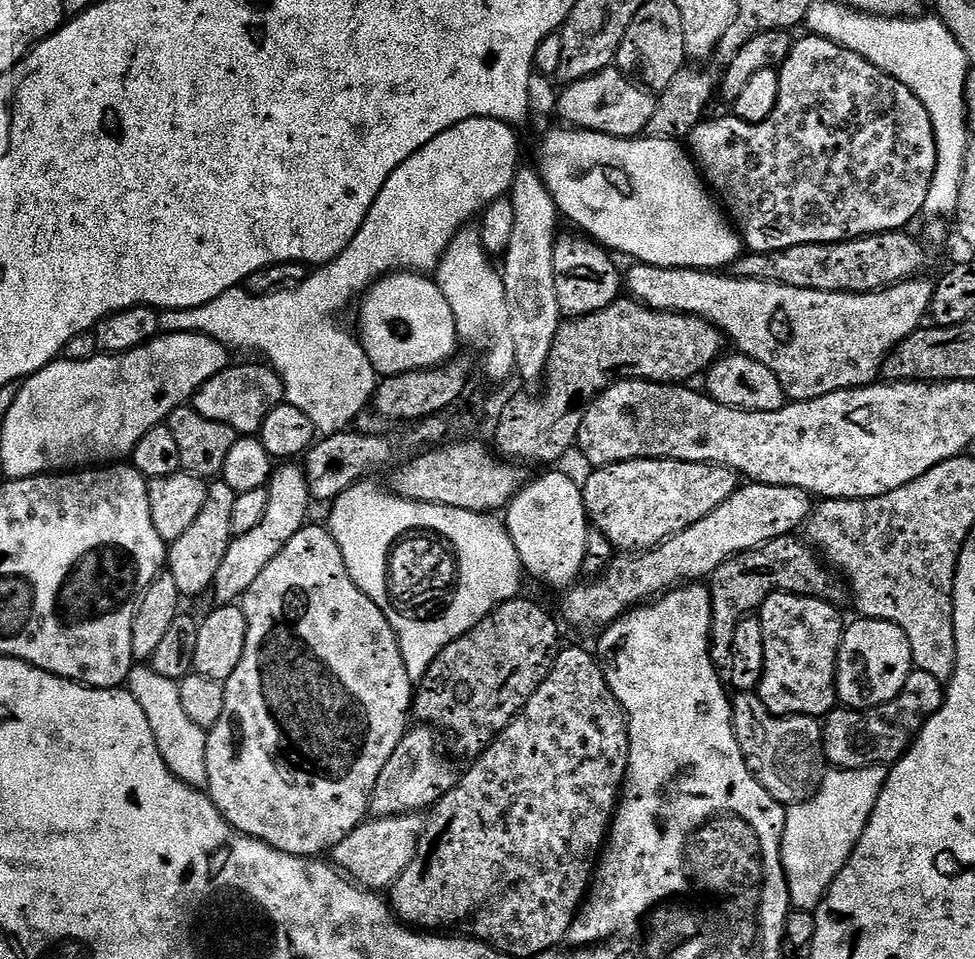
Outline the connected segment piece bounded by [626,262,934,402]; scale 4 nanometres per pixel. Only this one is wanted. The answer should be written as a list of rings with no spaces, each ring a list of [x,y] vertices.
[[[639,262],[631,266],[633,268],[626,272],[626,292],[631,299],[659,312],[684,312],[710,322],[724,333],[739,355],[754,358],[762,362],[766,370],[774,370],[774,378],[782,382],[785,397],[792,402],[822,398],[843,388],[867,388],[881,375],[884,359],[925,323],[934,287],[931,279],[917,278],[904,280],[881,292],[823,292],[774,282],[738,280],[716,270],[659,268]]]

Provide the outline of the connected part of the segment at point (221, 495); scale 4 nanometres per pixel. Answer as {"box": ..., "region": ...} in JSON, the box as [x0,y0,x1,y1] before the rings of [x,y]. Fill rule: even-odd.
{"box":[166,478,237,597],"region":[[[223,478],[209,483],[206,504],[202,506],[198,518],[194,518],[182,538],[167,545],[166,572],[174,578],[174,586],[178,586],[181,597],[207,593],[215,582],[218,566],[222,566],[222,558],[226,558],[226,550],[230,550],[230,542],[234,538],[230,530],[230,510],[234,510],[237,495],[237,492],[230,490],[230,486],[226,486]]]}

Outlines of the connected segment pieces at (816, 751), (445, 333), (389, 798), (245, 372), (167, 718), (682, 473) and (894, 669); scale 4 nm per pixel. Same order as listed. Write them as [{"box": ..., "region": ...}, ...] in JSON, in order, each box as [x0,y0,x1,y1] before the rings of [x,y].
[{"box":[731,692,829,806],"region":[[[741,692],[731,697],[732,725],[738,738],[738,746],[744,755],[746,766],[754,778],[780,804],[791,806],[812,799],[822,786],[825,772],[829,771],[828,759],[824,756],[824,729],[814,716],[774,716],[761,702],[759,695]]]},{"box":[359,272,457,377],"region":[[[389,272],[377,280],[359,301],[360,345],[366,350],[377,377],[397,376],[439,368],[457,355],[456,319],[431,275]]]},{"box":[370,726,458,817],"region":[[[412,726],[404,733],[402,742],[394,746],[394,754],[390,754],[386,766],[382,766],[382,774],[378,774],[378,782],[372,791],[370,812],[373,817],[423,813],[435,806],[455,786],[458,771],[450,761],[444,760],[435,735],[437,733],[431,727]]]},{"box":[194,364,286,434],"region":[[[240,364],[237,368],[229,366],[210,378],[210,382],[202,385],[194,397],[198,414],[202,414],[202,418],[230,426],[238,434],[259,433],[262,422],[266,422],[266,414],[286,400],[279,374],[270,366],[260,364]]]},{"box":[126,666,208,789],"region":[[[136,666],[133,667],[126,681],[126,691],[146,713],[146,719],[150,722],[150,730],[154,730],[154,742],[168,769],[191,788],[207,789],[206,742],[208,734],[206,729],[195,724],[187,716],[186,710],[182,707],[182,698],[178,695],[177,681],[162,678],[162,674],[158,674],[150,666]]]},{"box":[582,460,742,554],"region":[[[631,460],[589,473],[588,481],[582,484],[589,525],[602,530],[613,549],[624,554],[656,548],[694,522],[702,522],[742,484],[732,468],[681,460]]]},{"box":[836,618,914,708],"region":[[[856,618],[849,623],[844,630],[844,636],[840,639],[840,650],[836,654],[836,694],[839,703],[845,708],[877,708],[894,698],[906,686],[906,678],[914,671],[912,663],[912,651],[906,634],[894,622],[885,620],[870,620]]]}]

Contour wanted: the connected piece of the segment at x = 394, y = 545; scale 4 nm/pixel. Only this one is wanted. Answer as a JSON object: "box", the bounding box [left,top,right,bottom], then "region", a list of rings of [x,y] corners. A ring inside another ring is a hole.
{"box":[326,482,522,682],"region":[[[372,482],[355,484],[337,500],[331,501],[332,513],[328,516],[326,527],[342,550],[350,578],[354,578],[358,590],[362,590],[370,602],[378,600],[384,592],[426,592],[423,624],[405,621],[395,627],[406,670],[412,681],[418,682],[426,670],[430,670],[434,658],[438,658],[438,654],[442,654],[450,642],[478,626],[478,622],[482,622],[482,618],[489,616],[499,604],[515,600],[521,595],[522,569],[518,550],[514,550],[508,527],[499,515],[407,500],[393,494],[387,487],[379,488],[376,484],[368,483]]]}

